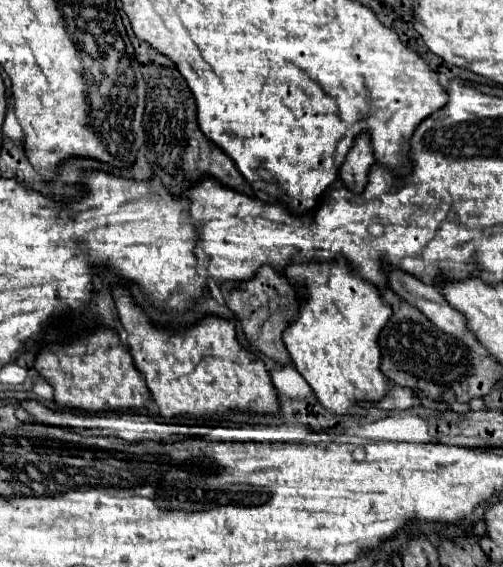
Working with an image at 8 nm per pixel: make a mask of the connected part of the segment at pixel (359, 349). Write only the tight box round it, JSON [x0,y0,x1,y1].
[283,258,391,416]

